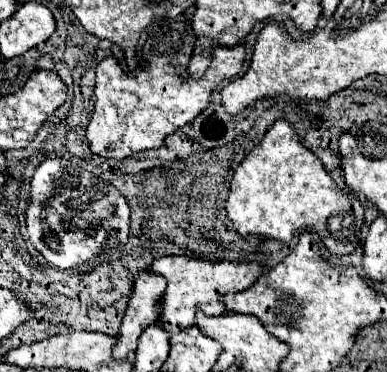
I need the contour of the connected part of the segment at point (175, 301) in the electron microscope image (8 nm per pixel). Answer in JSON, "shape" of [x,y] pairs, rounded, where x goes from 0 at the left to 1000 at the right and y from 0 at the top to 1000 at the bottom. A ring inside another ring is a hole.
{"shape":[[[432,688],[411,694],[385,720],[395,737],[411,737],[432,753],[432,780],[411,812],[411,871],[432,898],[457,898],[463,887],[504,876],[504,844],[525,839],[535,849],[581,844],[576,796],[587,785],[623,785],[643,774],[674,737],[674,720],[659,704],[535,704],[488,688]]]}

